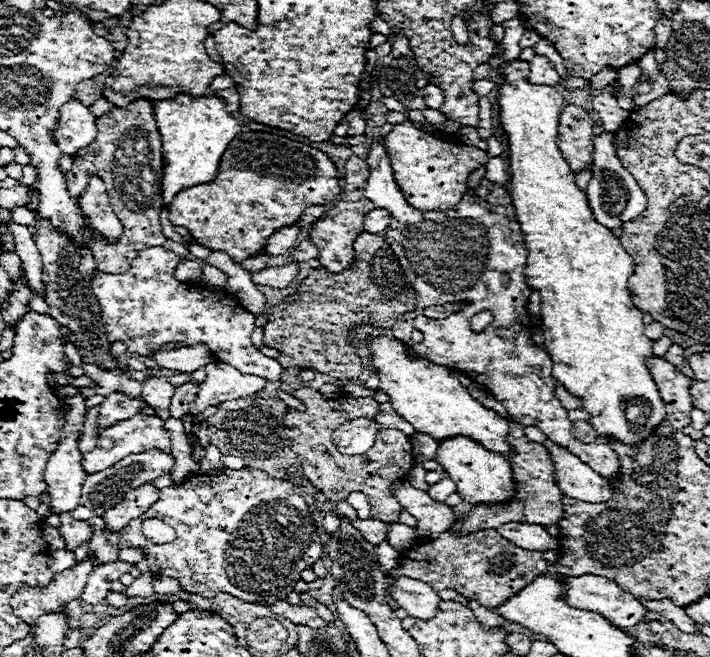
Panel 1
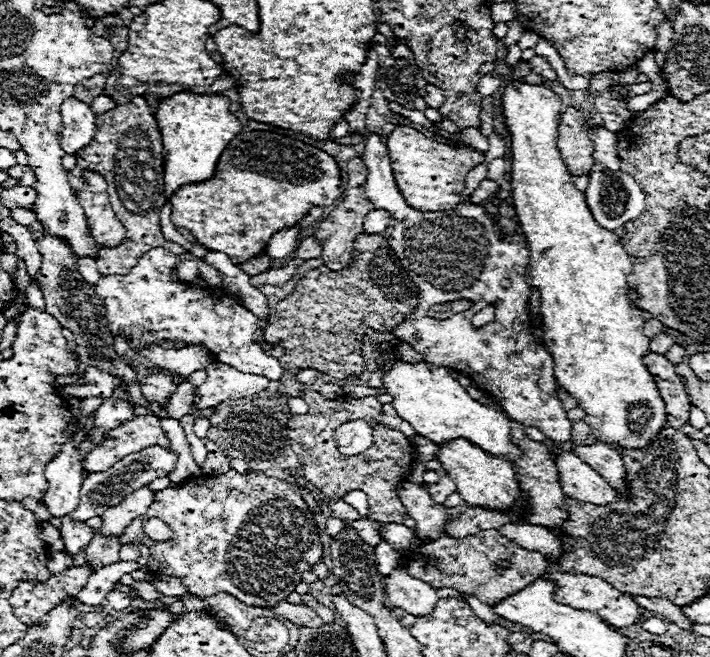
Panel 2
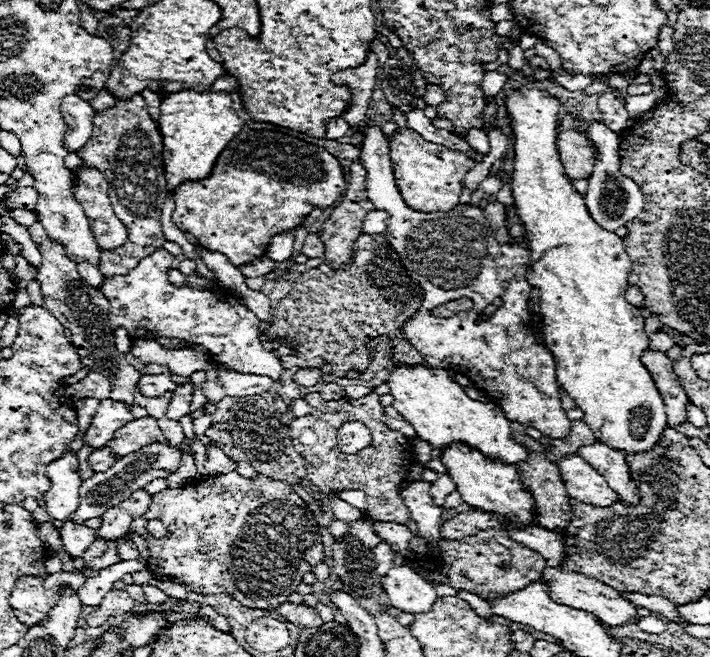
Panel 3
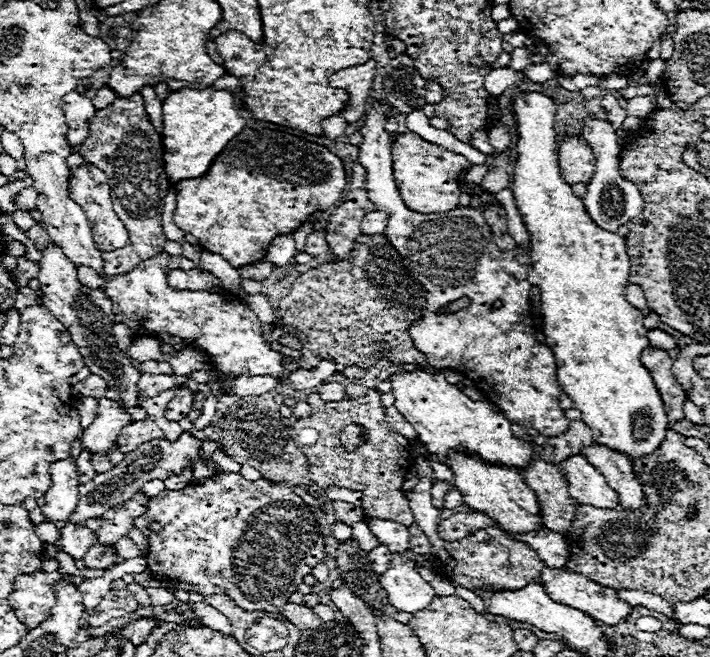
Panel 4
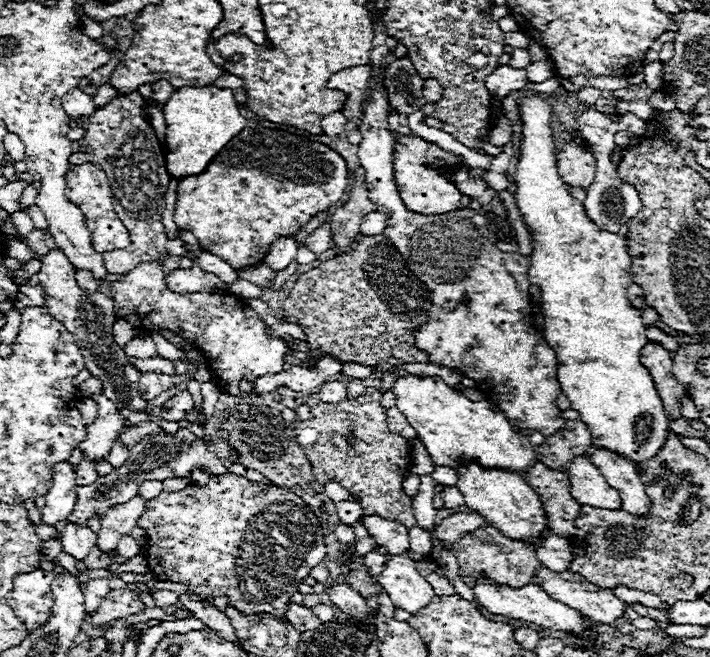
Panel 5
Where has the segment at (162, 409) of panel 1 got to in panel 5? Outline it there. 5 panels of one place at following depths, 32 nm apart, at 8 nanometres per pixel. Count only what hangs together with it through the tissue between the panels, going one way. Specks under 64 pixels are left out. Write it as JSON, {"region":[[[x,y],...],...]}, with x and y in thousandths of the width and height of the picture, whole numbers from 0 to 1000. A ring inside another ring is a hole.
{"region":[[[200,566],[197,569],[197,581],[194,581],[194,594],[197,594],[203,609],[214,609],[225,597],[239,594],[242,588],[245,588],[245,572],[220,569],[220,566]]]}

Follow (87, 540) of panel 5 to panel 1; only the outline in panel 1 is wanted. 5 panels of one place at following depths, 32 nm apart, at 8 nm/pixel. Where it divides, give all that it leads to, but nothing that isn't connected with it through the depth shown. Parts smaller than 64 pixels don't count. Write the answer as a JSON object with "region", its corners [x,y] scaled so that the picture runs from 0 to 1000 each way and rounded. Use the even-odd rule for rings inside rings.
{"region":[[[99,779],[85,782],[85,801],[82,801],[87,819],[93,822],[93,834],[107,837],[118,822],[130,819],[130,801],[121,791],[107,791],[99,785]]]}

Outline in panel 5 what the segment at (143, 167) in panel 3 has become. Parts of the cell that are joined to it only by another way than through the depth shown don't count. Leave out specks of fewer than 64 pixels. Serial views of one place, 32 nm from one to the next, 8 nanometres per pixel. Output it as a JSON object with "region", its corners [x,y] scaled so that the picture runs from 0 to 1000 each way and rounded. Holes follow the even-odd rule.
{"region":[[[186,140],[180,146],[163,146],[146,164],[138,164],[130,180],[118,180],[121,210],[113,216],[113,231],[124,234],[124,244],[138,250],[149,265],[158,286],[161,320],[183,353],[183,374],[144,387],[152,417],[177,417],[203,396],[220,396],[234,390],[234,353],[225,323],[231,320],[231,295],[237,289],[237,259],[231,253],[231,228],[211,186],[203,180],[200,146]]]}

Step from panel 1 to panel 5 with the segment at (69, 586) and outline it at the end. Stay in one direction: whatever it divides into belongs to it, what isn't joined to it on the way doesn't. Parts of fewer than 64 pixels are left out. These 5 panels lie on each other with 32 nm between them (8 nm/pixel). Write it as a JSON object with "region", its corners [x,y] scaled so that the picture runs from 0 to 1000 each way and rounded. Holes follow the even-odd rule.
{"region":[[[65,868],[25,874],[20,880],[20,895],[11,904],[11,919],[17,922],[28,947],[34,947],[39,960],[59,953],[73,935],[73,883],[79,883],[79,874]]]}

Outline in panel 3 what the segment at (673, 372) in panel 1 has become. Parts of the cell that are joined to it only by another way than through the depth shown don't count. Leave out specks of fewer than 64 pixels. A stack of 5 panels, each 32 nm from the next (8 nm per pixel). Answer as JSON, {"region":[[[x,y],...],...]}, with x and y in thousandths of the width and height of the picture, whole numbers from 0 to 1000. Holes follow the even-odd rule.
{"region":[[[913,533],[904,545],[907,557],[918,569],[924,591],[930,594],[935,615],[938,615],[938,633],[941,633],[941,648],[958,648],[961,642],[969,639],[966,633],[966,618],[969,618],[969,603],[958,584],[958,575],[949,569],[946,548],[935,536],[918,536]]]}

